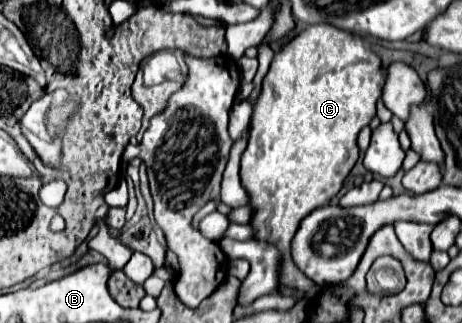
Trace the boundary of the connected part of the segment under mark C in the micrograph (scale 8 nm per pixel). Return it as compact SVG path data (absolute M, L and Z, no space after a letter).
M311 25L289 41L271 61L263 79L261 95L255 103L251 117L251 133L247 149L241 157L241 185L249 193L249 205L253 209L249 225L255 231L255 241L267 241L281 251L279 285L295 289L305 295L307 301L315 299L323 287L305 277L291 261L289 245L301 223L313 209L327 205L341 189L345 177L353 169L359 147L357 133L369 125L375 117L375 103L381 97L383 69L381 59L371 53L361 37L353 37L345 31L337 31L329 25Z

